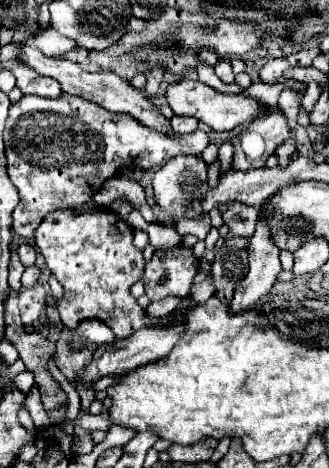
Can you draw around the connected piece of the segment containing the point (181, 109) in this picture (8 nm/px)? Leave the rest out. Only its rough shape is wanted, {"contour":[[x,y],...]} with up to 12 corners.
{"contour":[[184,78],[166,90],[176,116],[216,132],[266,112],[242,94]]}

